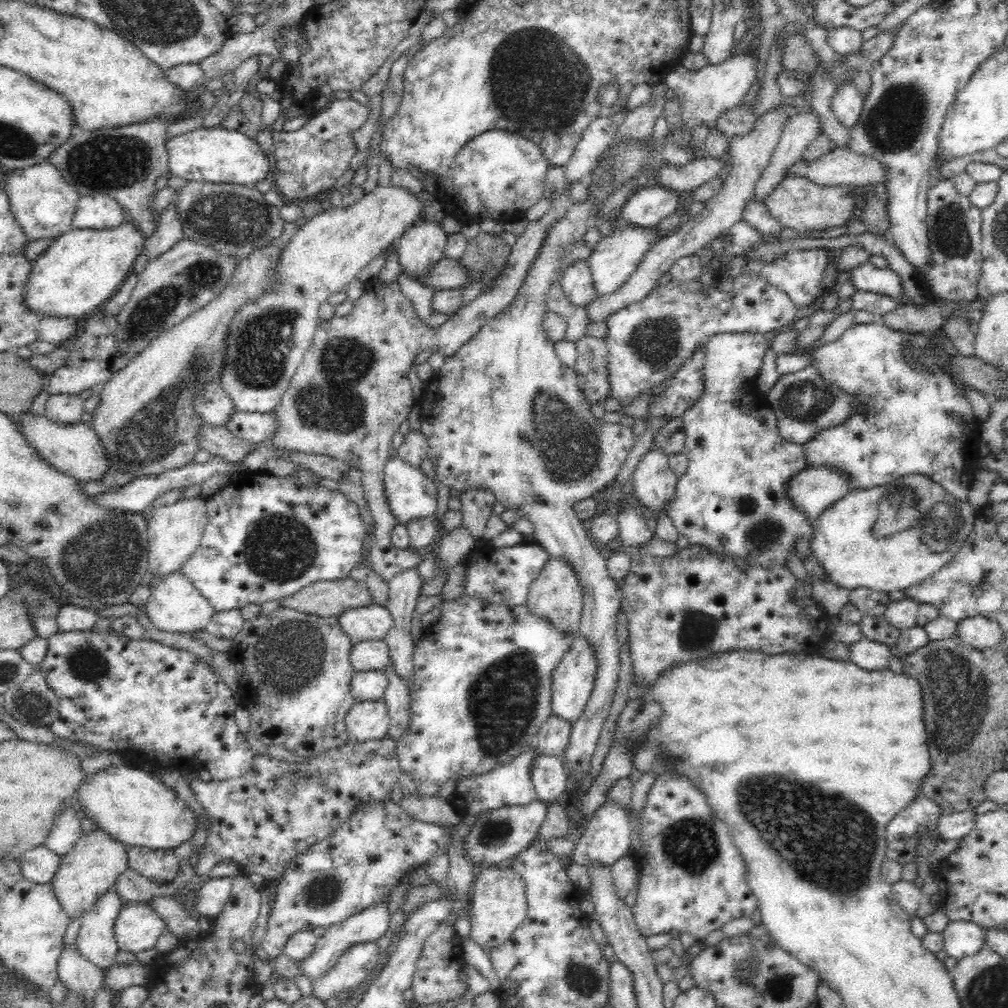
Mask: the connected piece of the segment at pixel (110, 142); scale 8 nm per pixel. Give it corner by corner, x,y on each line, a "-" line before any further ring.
156,114
138,124
81,130
54,148
46,162
52,163
81,197
106,193
117,200
122,209
130,212
133,223
144,236
151,237
156,218
151,207
151,200
157,192
156,180
169,172
164,145
168,124
167,118

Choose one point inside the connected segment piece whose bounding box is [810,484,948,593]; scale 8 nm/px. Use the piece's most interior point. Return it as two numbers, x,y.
843,540

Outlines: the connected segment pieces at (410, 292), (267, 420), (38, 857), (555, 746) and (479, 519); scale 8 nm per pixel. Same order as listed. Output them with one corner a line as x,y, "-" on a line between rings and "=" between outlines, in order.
404,272
397,276
397,281
401,291
406,295
406,298
410,299
411,304
414,306
418,318
426,323
428,327
439,328
449,318
449,315
436,313
432,309
432,299
438,288
424,286
416,279
408,277
=
235,410
223,426
232,435
256,444
272,436
272,432
276,430
276,419
270,412
245,413
=
45,845
24,852
18,859
26,880
36,884
49,883
58,871
61,856
51,852
=
550,715
548,720
539,728
536,741
533,744
536,754
544,756
561,755
568,746
570,721
562,720
556,715
=
468,489
460,495
462,501
462,527
468,529
476,541
482,539
486,522
492,514
495,498
488,489

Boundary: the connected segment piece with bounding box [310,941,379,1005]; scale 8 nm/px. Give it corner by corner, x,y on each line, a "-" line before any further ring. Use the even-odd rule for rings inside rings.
374,941
353,944
326,974
312,980
310,995
330,1005
343,990
356,987
368,978
378,964
378,946

